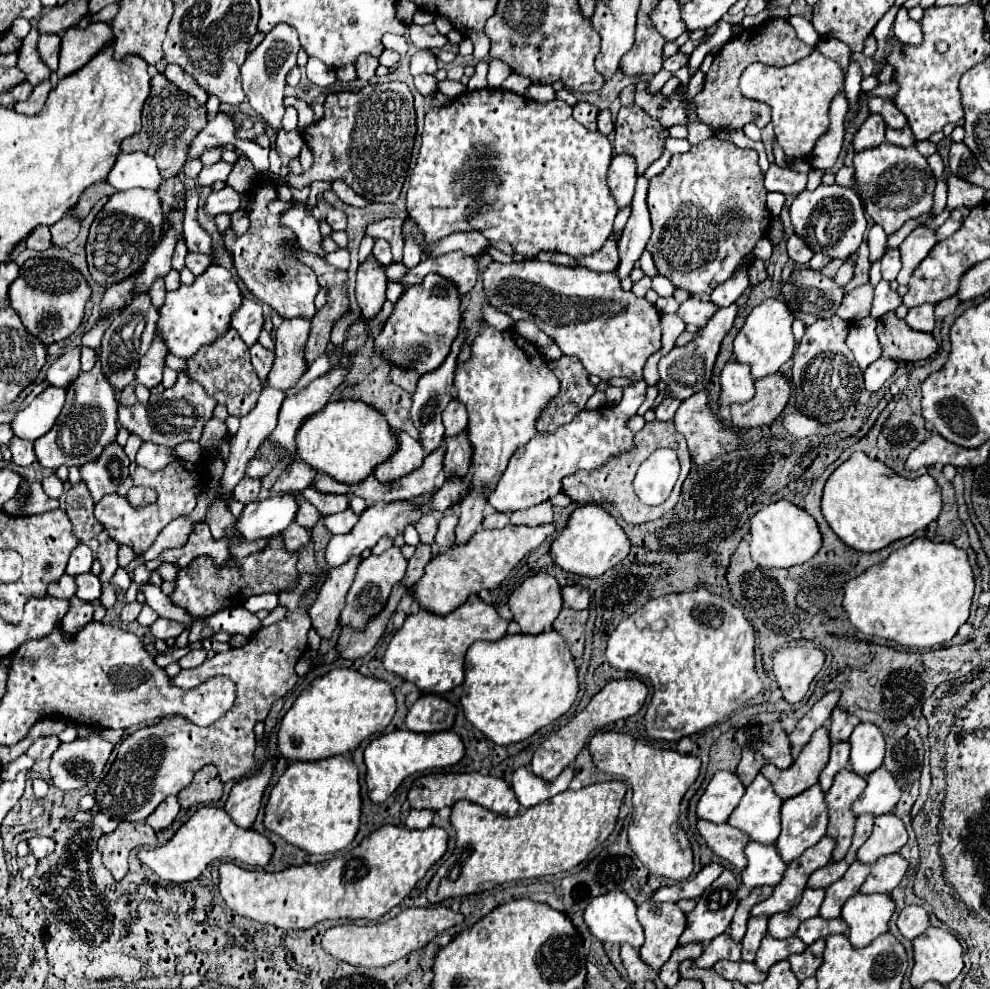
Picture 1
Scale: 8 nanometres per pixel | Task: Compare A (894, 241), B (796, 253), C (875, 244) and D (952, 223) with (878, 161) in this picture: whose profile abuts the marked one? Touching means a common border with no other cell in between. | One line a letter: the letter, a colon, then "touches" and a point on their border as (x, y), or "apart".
A: touches (901, 226)
B: apart
C: touches (882, 228)
D: apart

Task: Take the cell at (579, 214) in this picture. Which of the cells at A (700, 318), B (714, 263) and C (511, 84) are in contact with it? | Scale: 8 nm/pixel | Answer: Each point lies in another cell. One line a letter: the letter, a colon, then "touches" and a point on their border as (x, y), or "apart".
A: apart
B: apart
C: touches (512, 91)

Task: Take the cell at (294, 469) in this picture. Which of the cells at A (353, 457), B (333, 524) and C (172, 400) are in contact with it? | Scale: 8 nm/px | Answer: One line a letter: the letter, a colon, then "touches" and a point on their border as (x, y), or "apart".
A: touches (307, 464)
B: apart
C: apart

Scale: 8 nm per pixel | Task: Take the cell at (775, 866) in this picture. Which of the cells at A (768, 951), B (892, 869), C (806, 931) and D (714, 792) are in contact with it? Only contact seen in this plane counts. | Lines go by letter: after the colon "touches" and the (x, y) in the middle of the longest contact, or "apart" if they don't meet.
A: apart
B: apart
C: apart
D: apart

